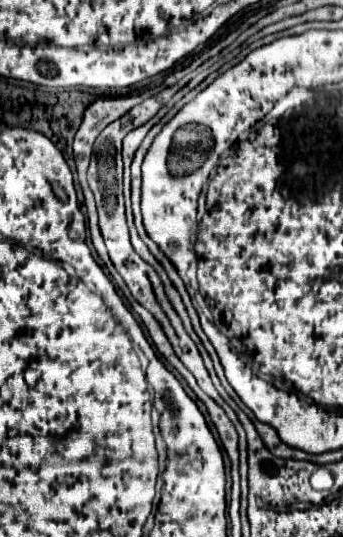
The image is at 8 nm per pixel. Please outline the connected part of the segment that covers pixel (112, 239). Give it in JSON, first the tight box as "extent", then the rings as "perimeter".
{"extent":[88,97,240,429],"perimeter":[[[150,97],[150,99],[146,99],[144,103],[140,103],[140,105],[136,105],[134,109],[130,109],[130,111],[128,111],[124,117],[120,117],[118,121],[110,123],[110,125],[98,135],[98,139],[96,139],[96,143],[94,143],[94,151],[92,151],[90,169],[88,169],[88,183],[90,183],[90,189],[92,189],[94,197],[96,197],[96,207],[98,207],[98,215],[100,215],[100,229],[102,229],[102,235],[104,235],[104,241],[106,241],[106,247],[108,247],[108,253],[110,253],[110,259],[112,259],[114,267],[118,269],[118,273],[122,275],[122,279],[126,281],[130,293],[132,293],[134,299],[136,299],[142,307],[146,307],[146,309],[154,315],[154,319],[162,325],[168,341],[170,341],[172,347],[174,347],[174,353],[176,353],[178,359],[186,365],[186,369],[196,377],[198,385],[226,411],[226,415],[230,417],[230,421],[240,429],[240,421],[238,421],[236,413],[222,401],[222,397],[220,397],[218,391],[214,389],[214,385],[212,385],[212,381],[210,381],[210,375],[208,375],[208,371],[206,371],[206,367],[204,367],[204,363],[202,363],[202,357],[200,357],[196,345],[192,343],[192,345],[188,345],[188,347],[180,347],[180,339],[176,337],[176,333],[174,333],[168,317],[166,317],[164,311],[160,309],[160,305],[158,305],[158,301],[156,301],[156,297],[154,297],[152,285],[150,285],[150,281],[148,281],[148,275],[146,275],[146,273],[152,271],[152,267],[150,267],[146,261],[142,261],[142,259],[136,255],[136,251],[132,249],[132,245],[130,245],[130,235],[128,235],[128,225],[126,225],[126,215],[124,215],[124,197],[122,197],[122,155],[120,155],[120,151],[122,151],[122,139],[124,139],[132,129],[136,129],[136,127],[144,125],[148,119],[152,119],[152,117],[158,113],[160,107],[162,107],[160,99],[158,99],[158,97]]]}

